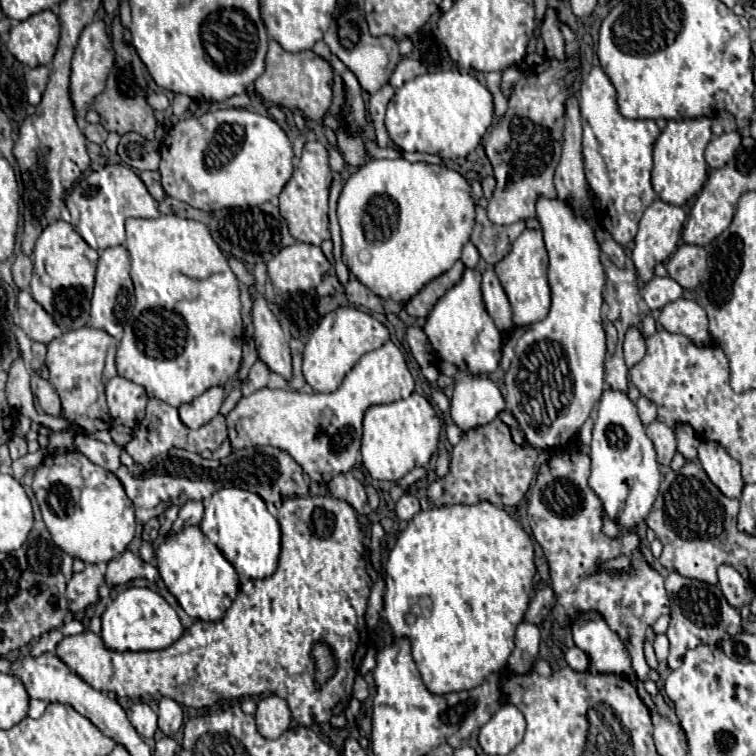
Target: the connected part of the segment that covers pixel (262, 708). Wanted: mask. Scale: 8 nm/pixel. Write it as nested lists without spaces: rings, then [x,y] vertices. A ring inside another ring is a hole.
[[[277,695],[263,697],[257,703],[255,723],[257,723],[257,731],[263,737],[277,739],[283,731],[287,731],[287,727],[291,723],[291,711],[287,707],[287,701]]]

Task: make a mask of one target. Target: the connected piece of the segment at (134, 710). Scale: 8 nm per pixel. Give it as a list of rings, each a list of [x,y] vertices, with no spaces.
[[[133,703],[127,709],[127,717],[131,721],[131,725],[137,729],[137,733],[141,737],[153,737],[157,731],[157,715],[153,713],[153,709],[147,703]]]

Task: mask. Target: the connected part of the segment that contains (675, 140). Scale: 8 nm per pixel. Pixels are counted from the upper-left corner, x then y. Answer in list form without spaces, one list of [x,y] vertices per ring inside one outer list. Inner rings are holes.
[[[707,117],[667,123],[667,127],[663,129],[661,137],[655,143],[651,171],[651,185],[661,201],[683,207],[691,197],[695,197],[701,191],[707,179],[707,163],[703,153],[709,141],[711,141],[711,121]]]

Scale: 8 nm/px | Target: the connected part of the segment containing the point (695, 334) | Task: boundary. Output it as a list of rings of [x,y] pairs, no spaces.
[[[677,299],[661,309],[659,323],[669,333],[679,333],[689,337],[695,345],[707,347],[713,345],[709,327],[707,327],[707,313],[689,299]]]

